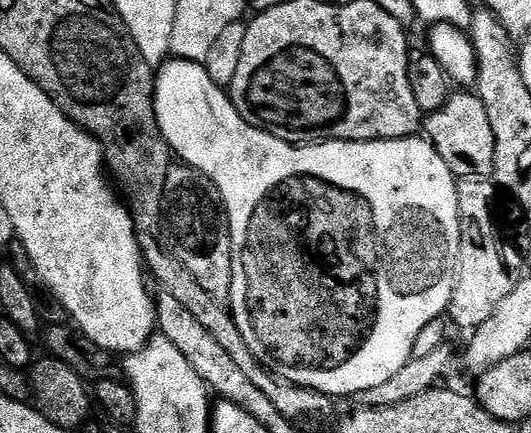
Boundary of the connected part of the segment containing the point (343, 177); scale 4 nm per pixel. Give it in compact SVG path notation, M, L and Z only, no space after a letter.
M169 57L155 71L156 119L168 148L181 163L200 170L216 186L220 201L228 219L232 237L232 319L246 340L246 348L254 352L256 359L279 378L290 380L299 386L316 390L319 394L359 396L364 390L386 384L398 368L408 363L418 332L435 318L441 317L452 302L452 289L456 283L456 261L460 255L460 213L456 175L446 168L446 160L438 156L431 142L420 136L410 138L385 138L378 142L338 142L320 140L315 144L293 144L254 128L236 111L225 87L219 86L199 62Z

